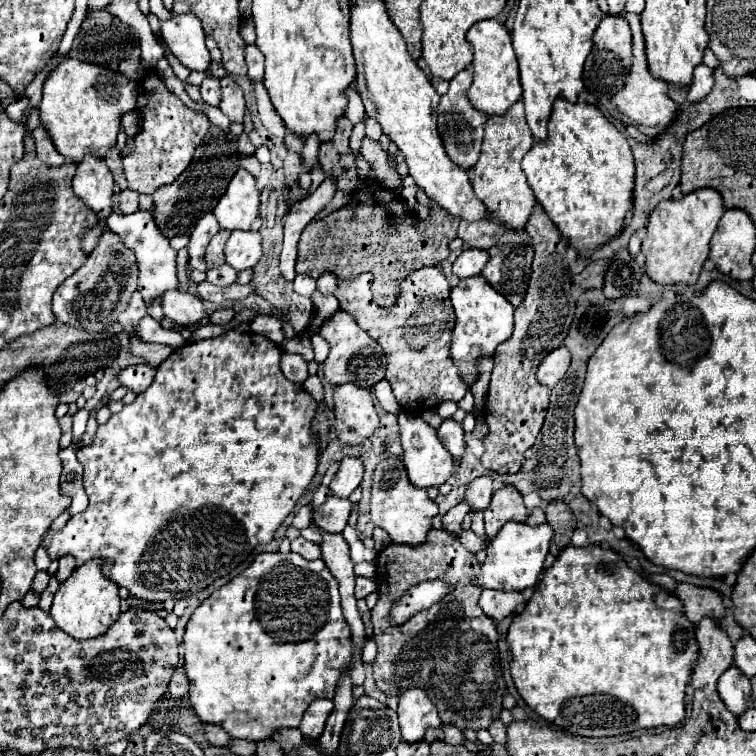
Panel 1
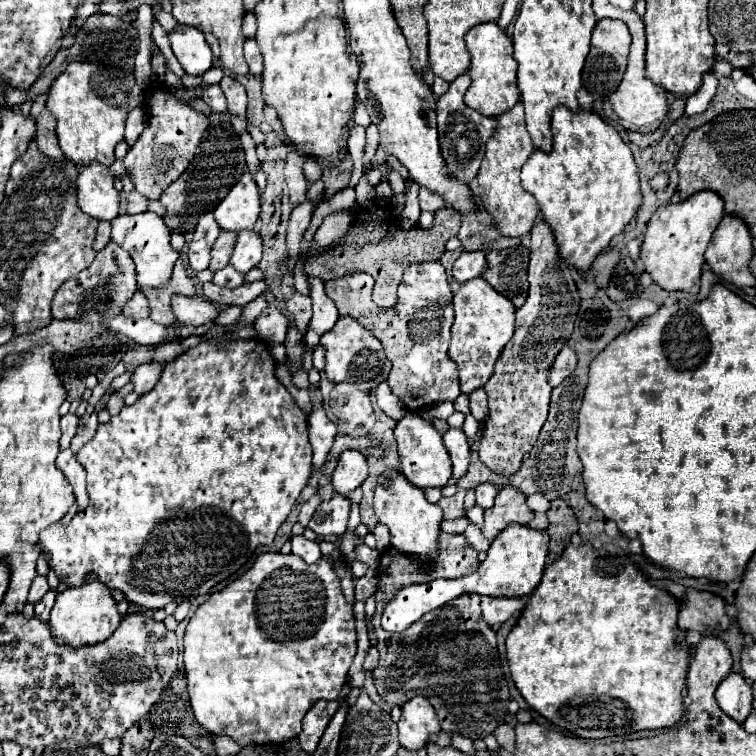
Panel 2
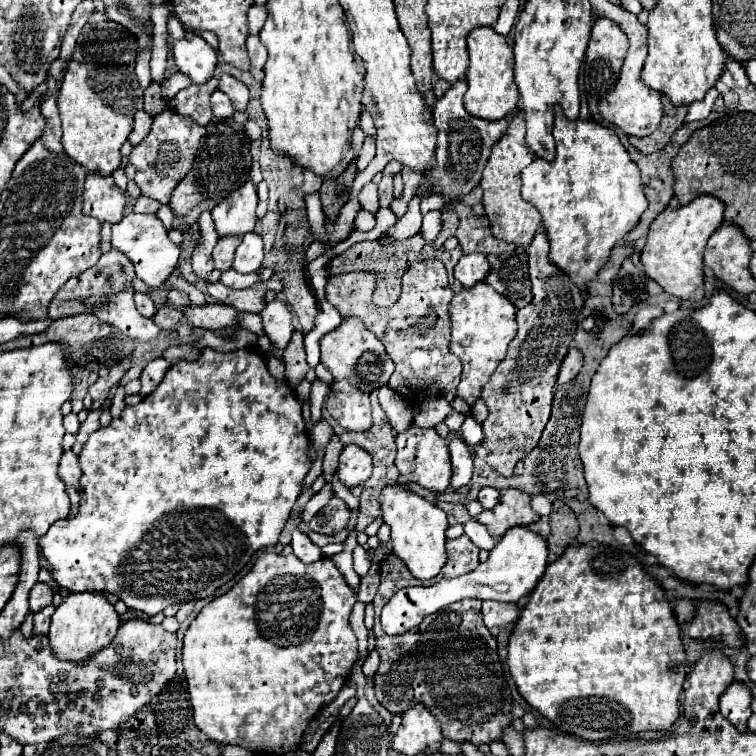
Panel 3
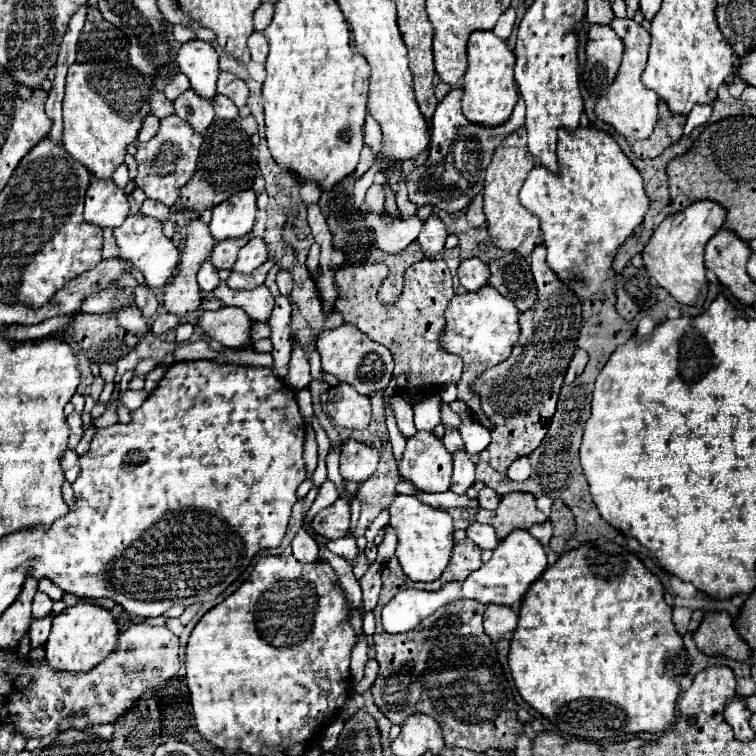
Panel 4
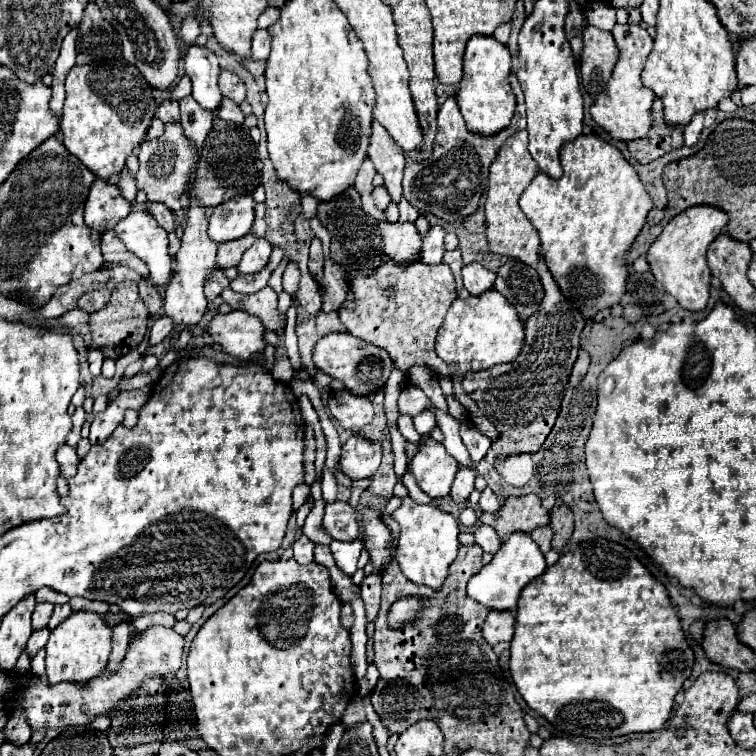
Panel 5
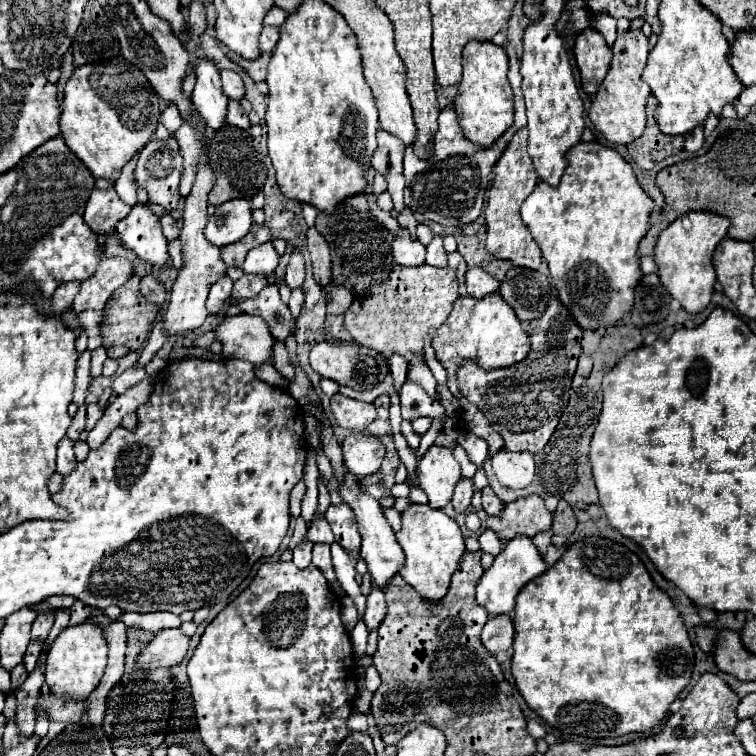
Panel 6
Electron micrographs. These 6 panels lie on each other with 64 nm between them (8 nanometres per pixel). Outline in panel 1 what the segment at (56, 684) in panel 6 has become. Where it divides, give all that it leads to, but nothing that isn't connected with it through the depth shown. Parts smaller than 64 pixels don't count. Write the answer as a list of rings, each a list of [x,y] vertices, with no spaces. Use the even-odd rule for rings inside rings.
[[[88,560],[84,568],[74,568],[70,578],[60,584],[58,592],[54,594],[50,614],[56,620],[56,626],[66,634],[70,634],[72,638],[76,640],[96,638],[104,634],[120,614],[118,584],[112,584],[112,580],[108,580],[100,572],[100,560]]]

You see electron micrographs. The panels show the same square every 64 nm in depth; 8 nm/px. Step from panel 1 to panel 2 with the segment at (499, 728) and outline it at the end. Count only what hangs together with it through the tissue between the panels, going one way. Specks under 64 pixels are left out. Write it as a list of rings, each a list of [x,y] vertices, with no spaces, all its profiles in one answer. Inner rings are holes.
[[[500,724],[492,734],[494,734],[494,738],[498,740],[498,744],[500,744],[504,750],[514,752],[514,750],[512,750],[512,748],[514,748],[514,730],[512,730],[512,726]]]

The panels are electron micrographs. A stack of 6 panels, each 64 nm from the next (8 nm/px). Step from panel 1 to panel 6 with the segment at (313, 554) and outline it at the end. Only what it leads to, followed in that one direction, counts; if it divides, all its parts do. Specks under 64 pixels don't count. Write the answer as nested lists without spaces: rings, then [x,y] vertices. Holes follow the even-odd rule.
[[[302,540],[292,552],[294,552],[294,564],[298,568],[306,568],[312,562],[312,542],[310,540]]]

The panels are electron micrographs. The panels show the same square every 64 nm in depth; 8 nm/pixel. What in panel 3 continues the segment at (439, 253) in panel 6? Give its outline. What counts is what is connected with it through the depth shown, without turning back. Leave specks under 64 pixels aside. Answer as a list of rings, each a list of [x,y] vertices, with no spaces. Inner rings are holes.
[[[434,212],[434,216],[424,216],[422,220],[422,236],[426,242],[432,242],[440,232],[440,212]]]

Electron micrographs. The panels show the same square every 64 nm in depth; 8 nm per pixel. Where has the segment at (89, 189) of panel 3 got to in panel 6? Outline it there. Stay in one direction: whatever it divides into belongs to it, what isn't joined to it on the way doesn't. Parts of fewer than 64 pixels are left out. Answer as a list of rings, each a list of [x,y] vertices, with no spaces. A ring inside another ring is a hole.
[[[94,188],[90,192],[90,198],[86,202],[84,222],[98,234],[106,236],[114,232],[114,226],[130,212],[130,206],[120,200],[114,188],[98,190]]]

